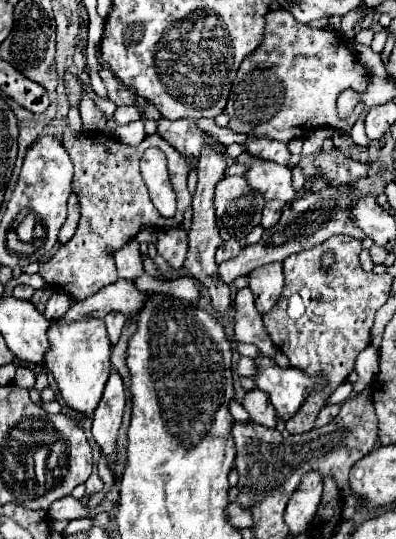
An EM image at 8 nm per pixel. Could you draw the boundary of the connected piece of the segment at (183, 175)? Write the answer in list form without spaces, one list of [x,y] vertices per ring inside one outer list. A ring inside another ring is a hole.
[[[67,127],[61,135],[61,143],[65,145],[65,151],[69,153],[75,167],[71,185],[73,193],[79,197],[81,219],[75,237],[69,243],[61,245],[57,253],[41,265],[39,275],[55,289],[65,291],[79,301],[119,279],[113,253],[131,241],[139,233],[141,225],[153,229],[181,225],[183,211],[191,205],[191,193],[187,191],[189,165],[167,141],[161,141],[159,135],[147,137],[139,147],[129,147],[117,139],[107,139],[105,133],[75,133],[71,127]],[[155,145],[167,157],[171,185],[177,193],[177,213],[169,219],[159,217],[158,211],[153,207],[139,167],[143,151]]]

